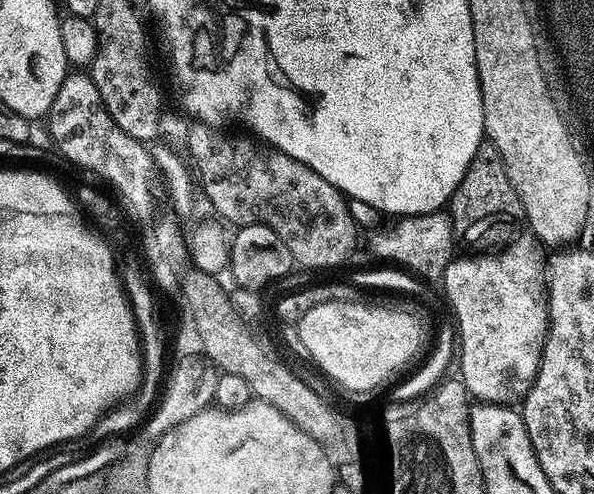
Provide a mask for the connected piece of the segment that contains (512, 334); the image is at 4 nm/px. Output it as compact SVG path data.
M514 236L512 241L496 251L469 255L473 257L454 256L443 278L445 297L457 320L455 333L459 338L459 357L461 353L459 379L469 389L470 398L504 407L512 406L528 396L541 367L541 353L545 350L545 336L549 333L547 253L536 237L521 236Z

